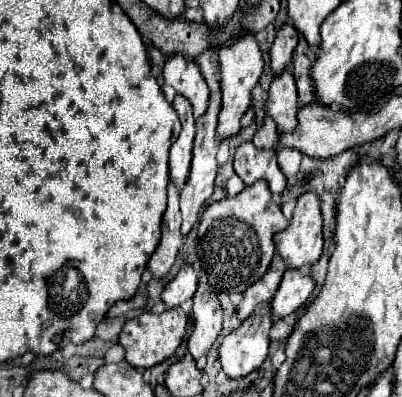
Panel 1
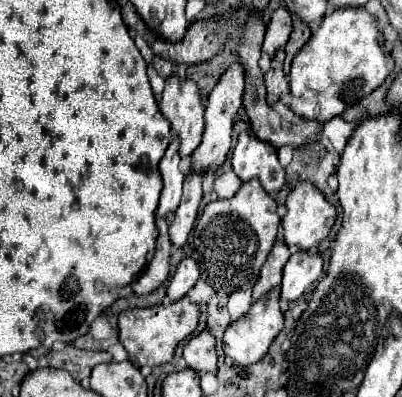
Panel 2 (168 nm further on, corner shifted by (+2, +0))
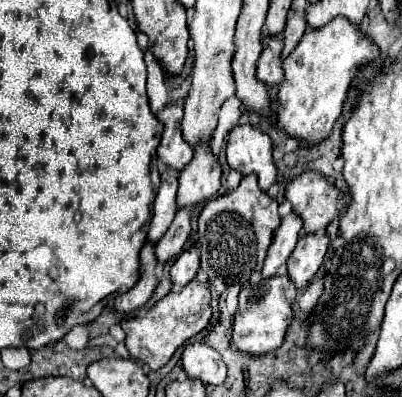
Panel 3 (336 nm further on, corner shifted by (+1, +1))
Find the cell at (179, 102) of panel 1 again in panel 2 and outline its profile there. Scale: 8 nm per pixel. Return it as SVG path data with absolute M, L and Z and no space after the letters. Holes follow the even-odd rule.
M172 140L164 158L160 160L160 174L162 174L162 180L164 180L164 188L162 188L160 204L158 204L158 210L156 210L158 218L166 218L168 214L176 212L176 208L180 204L184 176L182 176L178 164L180 164L178 146L176 146L176 140Z

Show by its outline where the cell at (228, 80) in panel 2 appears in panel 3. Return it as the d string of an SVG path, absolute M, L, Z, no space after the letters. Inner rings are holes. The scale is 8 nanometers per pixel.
M199 141L195 147L195 155L179 175L179 207L197 205L219 191L221 179L221 163L211 149L209 141Z

